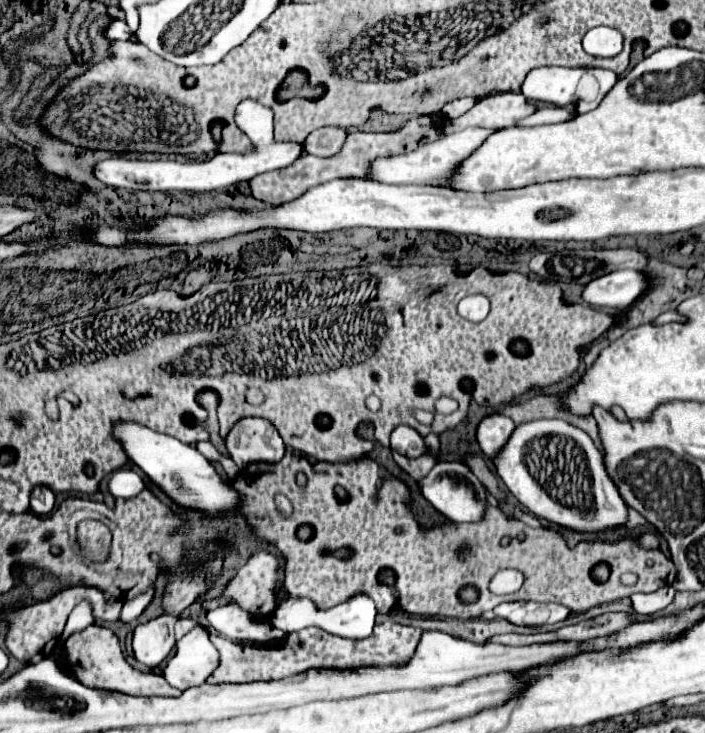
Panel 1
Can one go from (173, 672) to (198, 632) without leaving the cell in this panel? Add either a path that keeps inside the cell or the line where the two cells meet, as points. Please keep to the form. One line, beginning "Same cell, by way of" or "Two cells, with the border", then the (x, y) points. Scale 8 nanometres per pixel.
Same cell, by way of (192, 654)

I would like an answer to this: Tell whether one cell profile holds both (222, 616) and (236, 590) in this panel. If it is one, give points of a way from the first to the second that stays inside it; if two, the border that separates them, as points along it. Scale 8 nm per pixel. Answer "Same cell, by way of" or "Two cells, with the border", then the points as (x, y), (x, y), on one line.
Two cells, with the border (206, 612), (212, 611), (221, 605), (237, 604), (255, 614)

